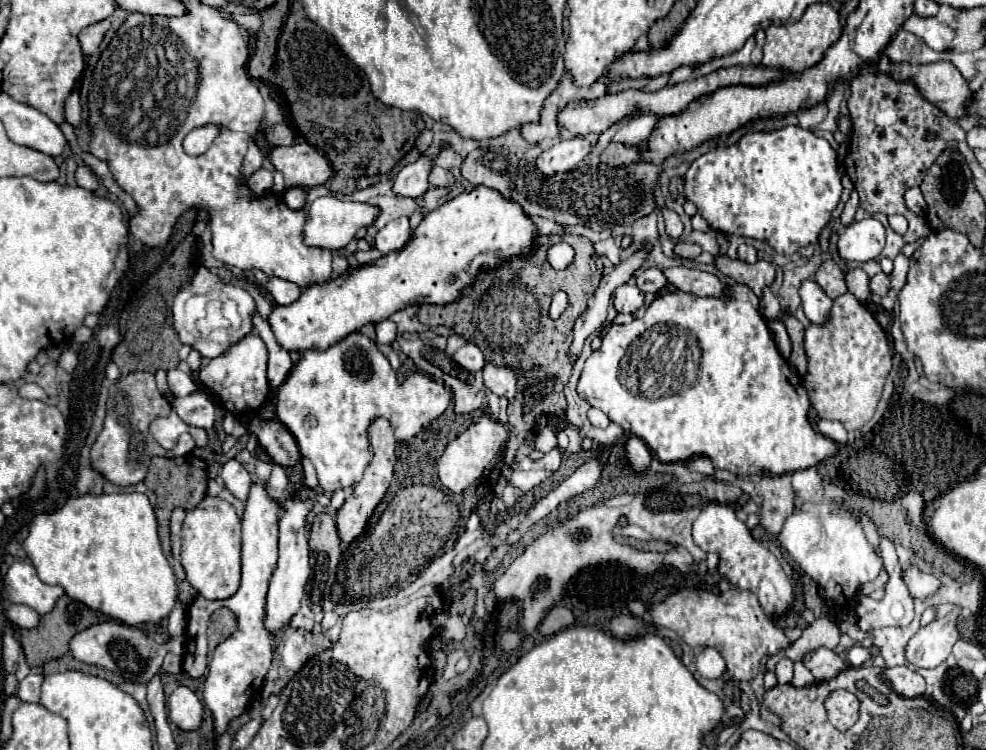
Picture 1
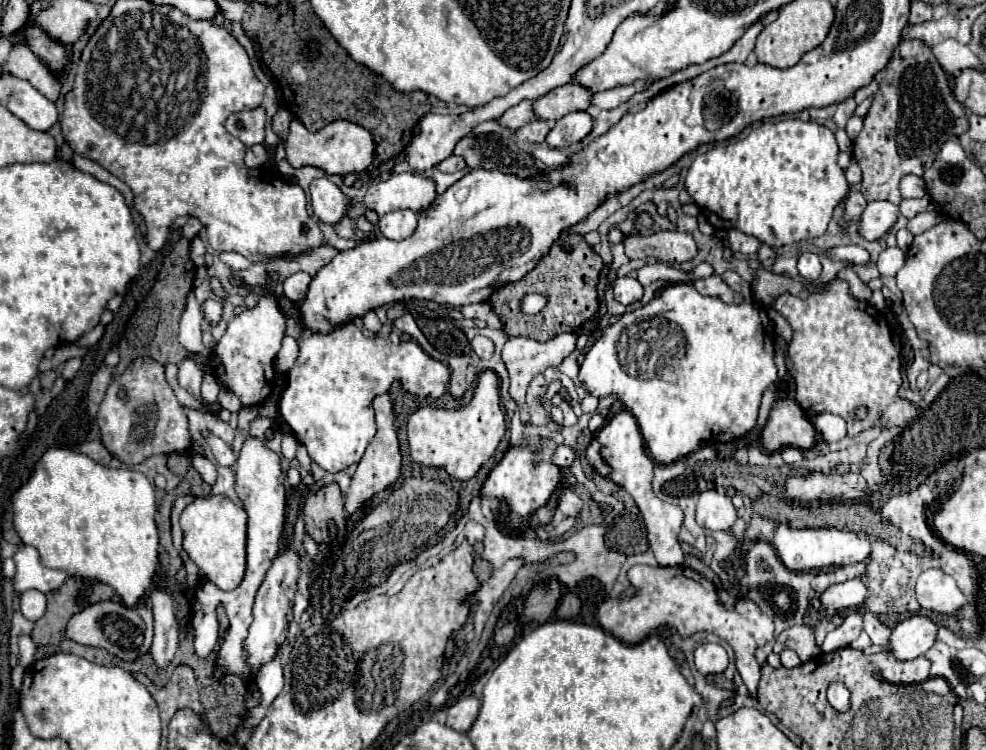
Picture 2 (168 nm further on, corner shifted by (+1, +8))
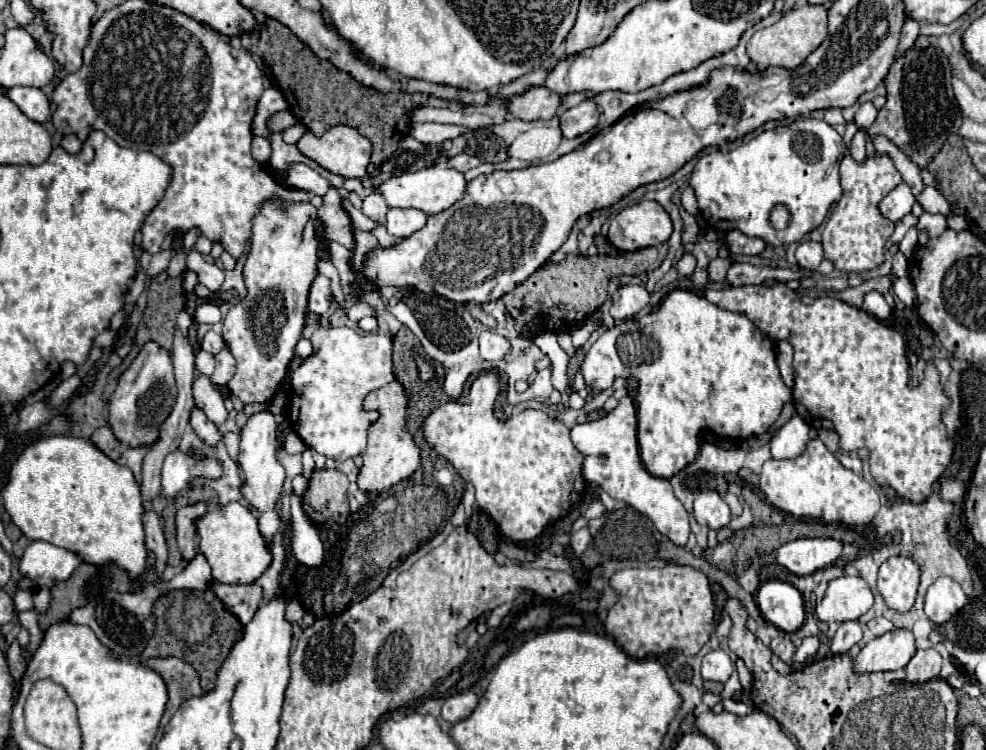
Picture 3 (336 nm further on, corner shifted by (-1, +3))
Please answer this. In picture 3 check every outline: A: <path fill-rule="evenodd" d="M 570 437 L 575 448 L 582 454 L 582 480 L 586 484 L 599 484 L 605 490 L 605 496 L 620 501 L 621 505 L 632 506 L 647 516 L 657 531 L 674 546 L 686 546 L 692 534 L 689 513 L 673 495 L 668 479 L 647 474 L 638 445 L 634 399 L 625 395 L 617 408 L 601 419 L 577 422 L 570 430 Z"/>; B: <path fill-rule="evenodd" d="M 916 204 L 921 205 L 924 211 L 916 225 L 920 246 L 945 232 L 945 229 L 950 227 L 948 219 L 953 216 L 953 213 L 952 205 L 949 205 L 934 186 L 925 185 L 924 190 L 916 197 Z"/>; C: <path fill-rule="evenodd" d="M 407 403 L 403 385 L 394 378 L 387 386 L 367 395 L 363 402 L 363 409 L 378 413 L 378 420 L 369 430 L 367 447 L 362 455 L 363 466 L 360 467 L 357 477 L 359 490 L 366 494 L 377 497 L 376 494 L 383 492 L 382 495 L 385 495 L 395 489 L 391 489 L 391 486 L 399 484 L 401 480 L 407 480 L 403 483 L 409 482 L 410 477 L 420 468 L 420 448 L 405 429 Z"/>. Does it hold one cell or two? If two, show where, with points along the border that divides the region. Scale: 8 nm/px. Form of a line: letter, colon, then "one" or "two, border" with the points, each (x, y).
A: one
B: two, border (924, 212), (939, 213), (947, 219)
C: one

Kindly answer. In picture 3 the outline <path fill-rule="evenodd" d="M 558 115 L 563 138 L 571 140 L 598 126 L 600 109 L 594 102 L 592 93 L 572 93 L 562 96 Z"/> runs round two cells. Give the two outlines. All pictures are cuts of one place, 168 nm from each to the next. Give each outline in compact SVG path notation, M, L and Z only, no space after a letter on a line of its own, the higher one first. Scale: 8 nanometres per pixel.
M572 93L562 96L562 104L559 108L558 115L561 115L562 112L568 110L568 108L574 108L574 106L579 106L584 100L594 99L592 93Z
M594 99L584 100L579 106L568 108L560 115L563 138L571 140L593 131L598 126L600 109Z

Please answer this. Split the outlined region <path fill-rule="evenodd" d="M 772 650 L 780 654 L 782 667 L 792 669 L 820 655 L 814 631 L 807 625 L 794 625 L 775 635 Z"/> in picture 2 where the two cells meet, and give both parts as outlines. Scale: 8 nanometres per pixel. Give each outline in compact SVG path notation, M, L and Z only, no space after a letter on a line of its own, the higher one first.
M805 624L785 628L780 634L775 635L772 643L773 652L781 654L785 649L796 651L802 663L811 661L813 657L822 653L816 643L814 631Z
M785 649L780 654L780 661L782 663L782 667L786 669L792 669L792 667L797 667L802 664L801 658L797 655L796 651L792 651L791 649Z

